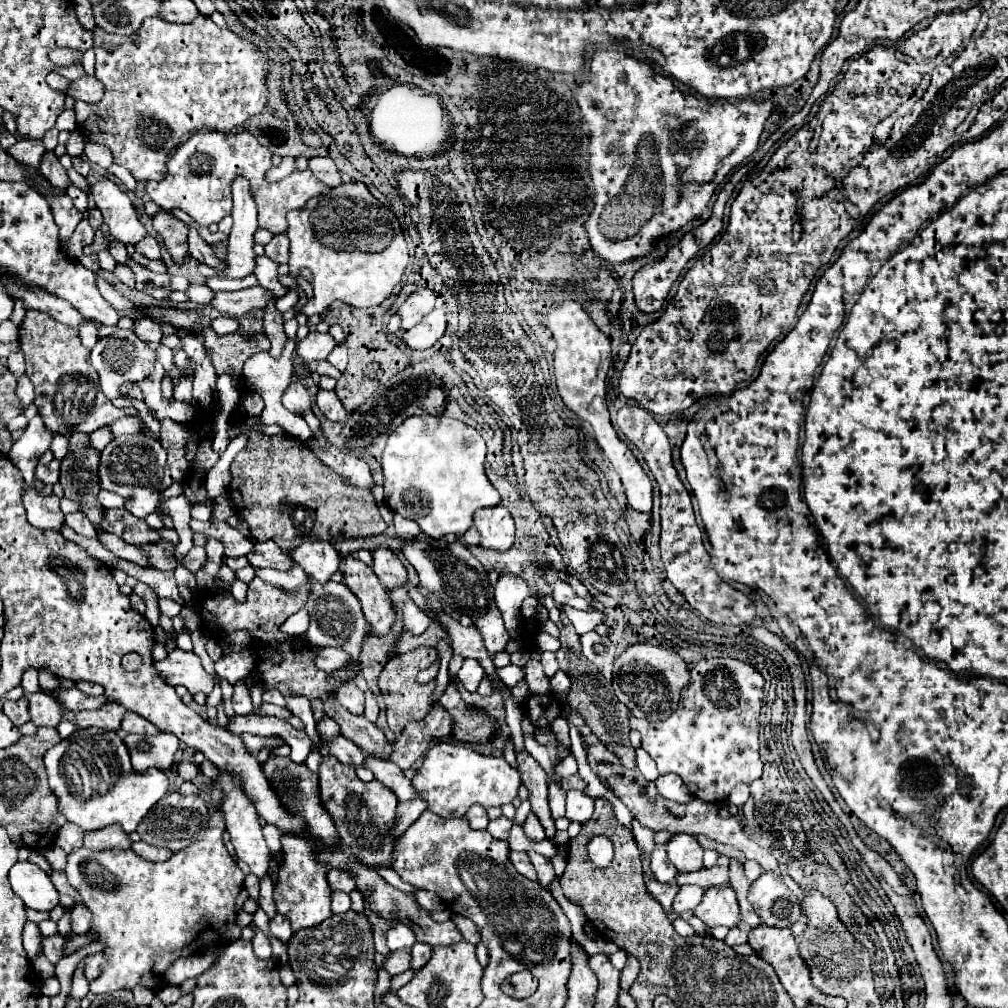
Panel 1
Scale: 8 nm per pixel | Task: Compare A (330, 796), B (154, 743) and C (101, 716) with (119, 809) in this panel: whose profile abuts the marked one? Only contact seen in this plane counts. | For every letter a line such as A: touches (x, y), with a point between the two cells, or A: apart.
A: apart
B: touches (132, 764)
C: touches (98, 727)

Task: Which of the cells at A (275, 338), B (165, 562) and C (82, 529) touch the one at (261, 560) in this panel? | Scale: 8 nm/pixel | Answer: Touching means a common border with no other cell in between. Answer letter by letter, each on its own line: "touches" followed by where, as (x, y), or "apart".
A: apart
B: apart
C: apart

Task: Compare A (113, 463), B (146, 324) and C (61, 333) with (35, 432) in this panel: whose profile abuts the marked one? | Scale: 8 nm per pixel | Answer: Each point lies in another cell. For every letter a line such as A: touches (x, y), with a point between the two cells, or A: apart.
A: apart
B: apart
C: touches (44, 423)

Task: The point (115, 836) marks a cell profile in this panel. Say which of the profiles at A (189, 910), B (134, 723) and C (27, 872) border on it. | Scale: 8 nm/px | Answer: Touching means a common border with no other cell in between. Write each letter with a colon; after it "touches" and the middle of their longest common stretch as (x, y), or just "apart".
A: touches (106, 849)
B: apart
C: apart

